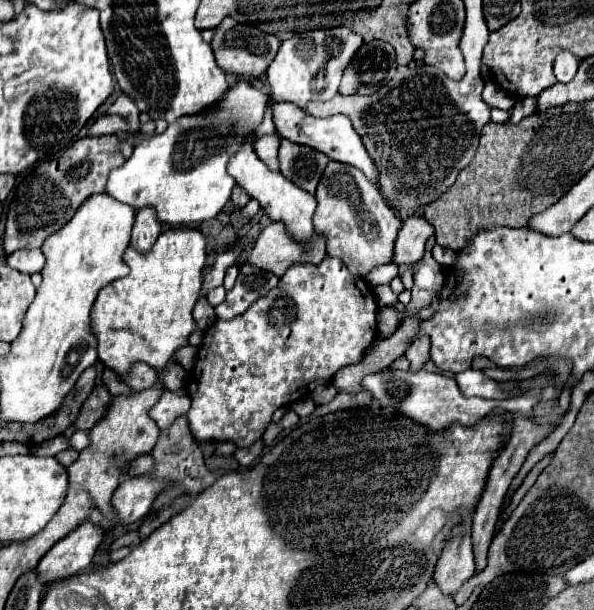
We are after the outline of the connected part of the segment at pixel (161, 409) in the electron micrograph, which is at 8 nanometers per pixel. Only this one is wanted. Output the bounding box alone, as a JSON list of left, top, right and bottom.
[149,390,189,430]

